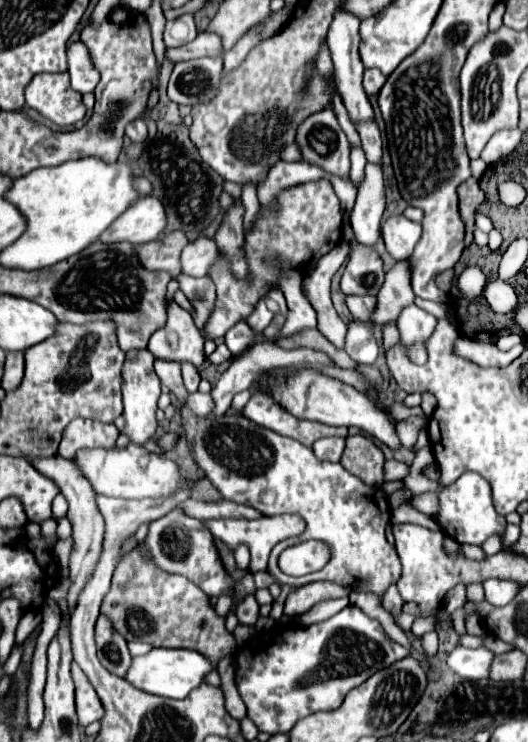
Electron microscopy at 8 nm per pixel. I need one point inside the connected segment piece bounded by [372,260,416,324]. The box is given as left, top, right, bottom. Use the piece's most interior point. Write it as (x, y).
(395, 295)

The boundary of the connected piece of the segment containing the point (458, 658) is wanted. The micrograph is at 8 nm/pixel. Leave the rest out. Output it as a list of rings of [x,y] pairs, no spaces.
[[[456,646],[452,650],[452,654],[448,656],[448,664],[452,666],[452,670],[464,678],[488,678],[488,670],[490,670],[490,662],[494,660],[494,652],[486,650],[486,648],[464,648],[464,646]]]

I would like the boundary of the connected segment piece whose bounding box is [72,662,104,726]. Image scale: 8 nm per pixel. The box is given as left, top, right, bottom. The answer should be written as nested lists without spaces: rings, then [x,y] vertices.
[[[72,662],[72,678],[74,678],[74,684],[76,684],[78,724],[88,726],[88,724],[96,722],[96,720],[100,720],[104,716],[102,702],[98,700],[98,694],[90,686],[86,674],[82,674],[82,670],[76,666],[76,662]]]

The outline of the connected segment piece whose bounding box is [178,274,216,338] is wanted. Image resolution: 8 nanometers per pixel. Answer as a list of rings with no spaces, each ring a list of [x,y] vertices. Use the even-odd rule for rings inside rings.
[[[180,274],[178,282],[180,282],[180,290],[186,294],[186,298],[192,304],[194,324],[198,324],[198,330],[206,338],[204,326],[206,326],[212,310],[214,310],[214,304],[216,304],[214,282],[208,276],[206,278],[188,278],[186,274]]]

